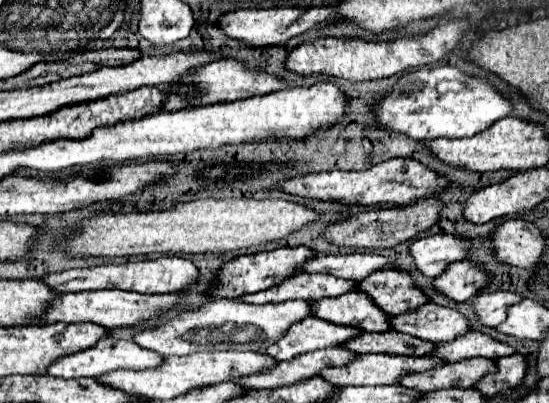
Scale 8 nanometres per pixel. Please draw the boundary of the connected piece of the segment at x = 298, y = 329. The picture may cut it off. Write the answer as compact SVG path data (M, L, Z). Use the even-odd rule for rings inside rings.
M308 317L302 321L296 321L288 327L288 331L268 349L264 349L264 355L270 355L272 359L292 359L300 353L326 349L326 347L338 347L346 339L356 337L360 331L354 327L342 327L328 321L320 321L316 317Z

